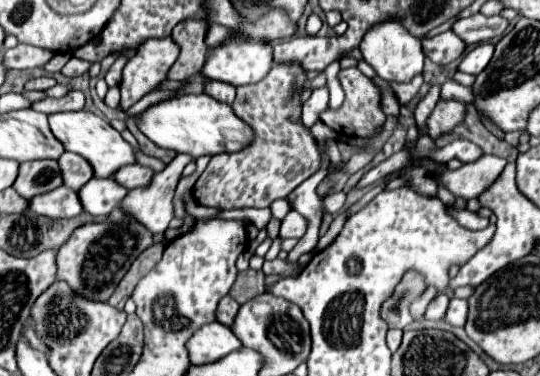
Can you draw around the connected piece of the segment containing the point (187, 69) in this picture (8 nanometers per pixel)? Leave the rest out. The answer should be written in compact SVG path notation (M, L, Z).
M179 23L173 29L171 39L179 45L179 57L167 73L169 79L183 81L203 67L207 55L207 47L203 43L205 31L207 23Z

